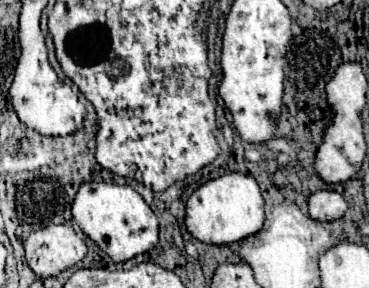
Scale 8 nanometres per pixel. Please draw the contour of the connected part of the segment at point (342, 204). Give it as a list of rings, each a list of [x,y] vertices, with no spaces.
[[[320,190],[310,196],[310,216],[316,222],[332,222],[344,216],[348,210],[346,200],[336,190]]]

